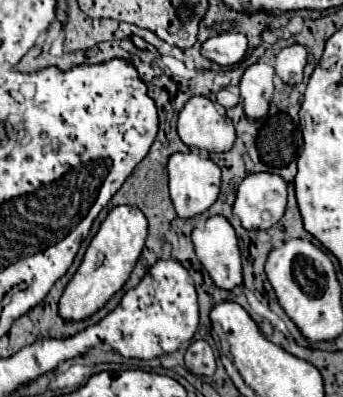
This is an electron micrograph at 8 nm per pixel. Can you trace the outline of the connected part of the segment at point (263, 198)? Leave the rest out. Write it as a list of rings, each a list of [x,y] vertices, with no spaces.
[[[274,173],[248,175],[238,191],[234,215],[244,229],[270,229],[286,209],[286,183]]]

